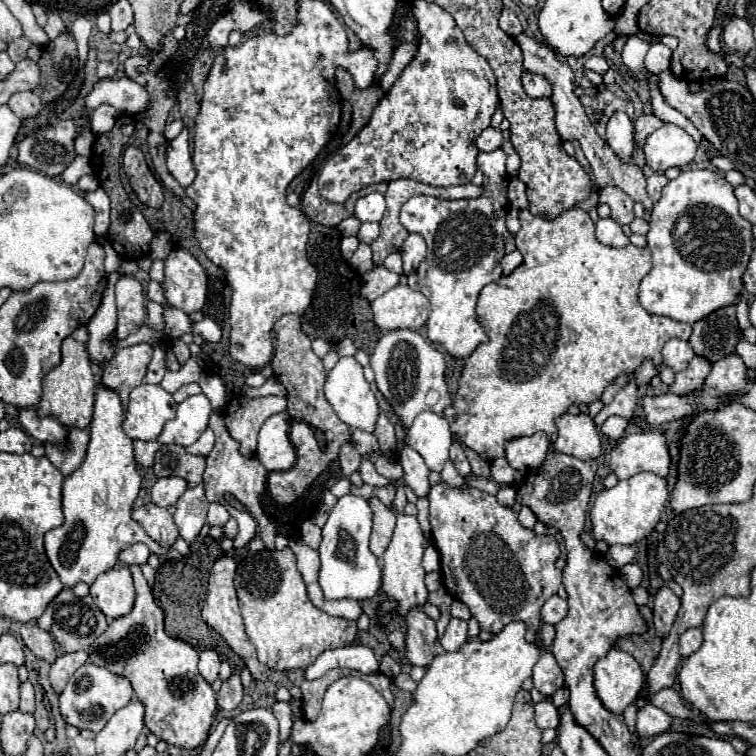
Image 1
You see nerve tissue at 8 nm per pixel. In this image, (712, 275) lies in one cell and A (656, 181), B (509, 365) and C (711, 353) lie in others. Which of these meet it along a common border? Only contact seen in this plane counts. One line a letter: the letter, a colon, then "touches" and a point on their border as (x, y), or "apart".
A: touches (661, 192)
B: touches (644, 307)
C: touches (712, 312)

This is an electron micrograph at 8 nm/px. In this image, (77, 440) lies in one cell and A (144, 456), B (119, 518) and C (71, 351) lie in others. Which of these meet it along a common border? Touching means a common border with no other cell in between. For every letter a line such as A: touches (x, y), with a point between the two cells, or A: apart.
A: apart
B: touches (84, 456)
C: touches (77, 427)

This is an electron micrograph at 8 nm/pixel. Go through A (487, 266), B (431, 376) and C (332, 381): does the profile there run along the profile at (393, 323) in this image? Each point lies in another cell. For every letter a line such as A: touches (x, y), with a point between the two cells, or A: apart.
A: touches (430, 305)
B: touches (401, 329)
C: apart

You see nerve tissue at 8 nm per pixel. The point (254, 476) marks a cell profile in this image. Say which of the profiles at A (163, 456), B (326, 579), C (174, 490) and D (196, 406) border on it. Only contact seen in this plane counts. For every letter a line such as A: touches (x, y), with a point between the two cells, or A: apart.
A: touches (203, 471)
B: apart
C: apart
D: touches (208, 418)

